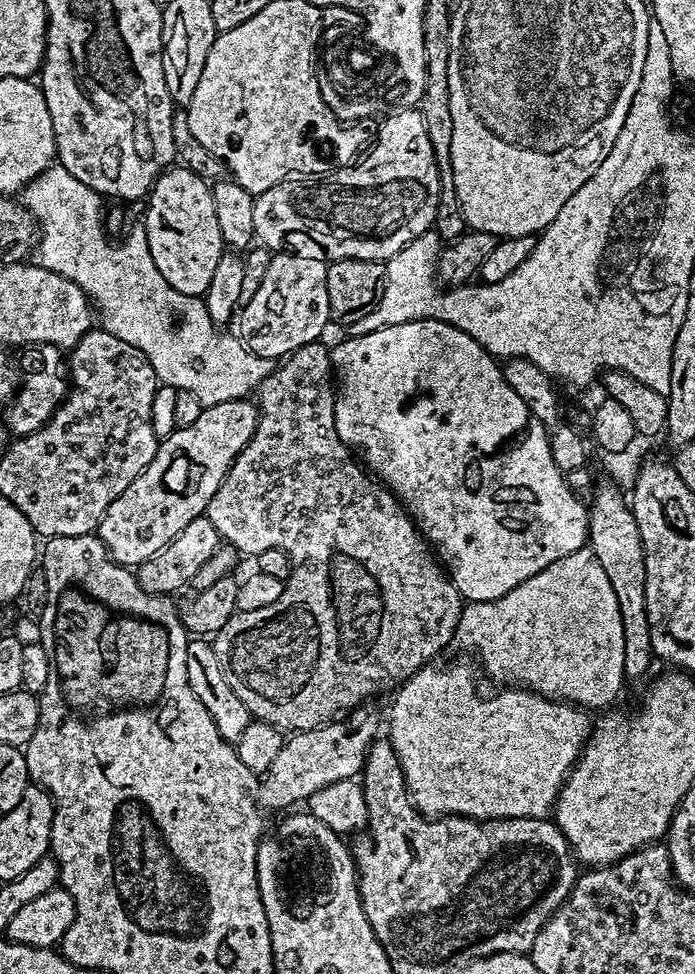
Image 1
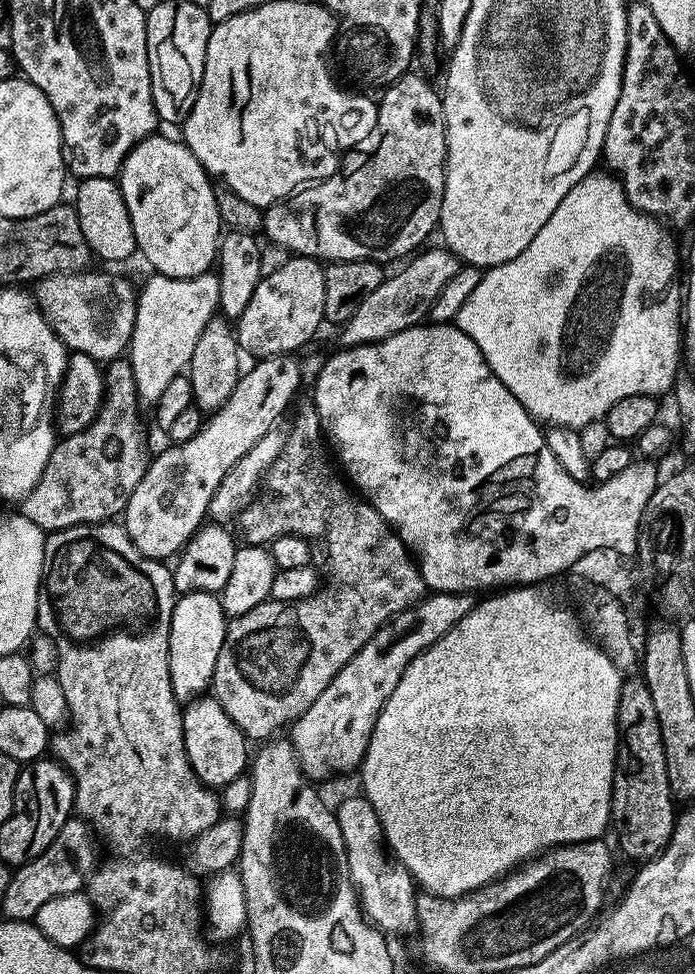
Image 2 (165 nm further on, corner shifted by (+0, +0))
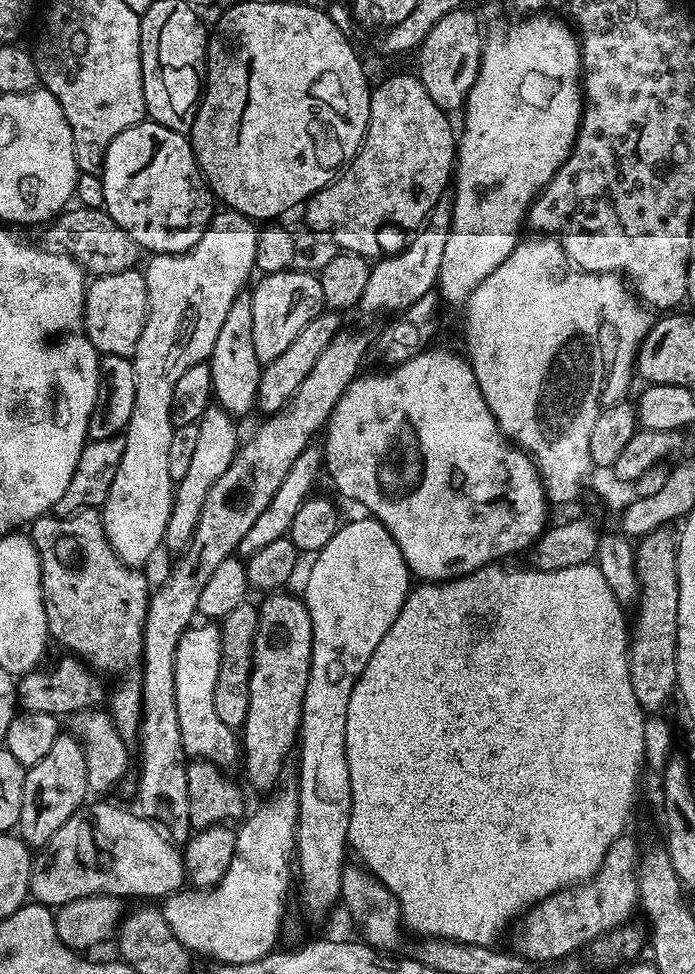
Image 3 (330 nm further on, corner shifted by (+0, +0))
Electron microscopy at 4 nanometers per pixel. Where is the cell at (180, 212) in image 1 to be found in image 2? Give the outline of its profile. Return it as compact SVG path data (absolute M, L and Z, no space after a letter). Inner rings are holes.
M153 134L138 142L130 150L120 167L118 183L130 220L134 226L134 238L139 255L144 255L153 264L155 271L170 278L194 278L213 267L222 239L220 211L216 201L213 177L194 158L192 151L179 139Z

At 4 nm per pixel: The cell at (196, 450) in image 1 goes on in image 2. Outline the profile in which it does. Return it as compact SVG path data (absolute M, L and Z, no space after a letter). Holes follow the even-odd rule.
M292 354L257 359L253 363L256 365L241 375L234 386L234 394L224 403L223 408L209 419L212 420L209 424L207 421L201 426L194 438L185 444L172 444L165 452L160 452L157 456L155 453L151 457L142 482L138 482L134 494L130 494L128 505L122 513L124 528L130 534L134 546L138 546L138 550L142 550L146 558L167 561L168 556L175 557L205 523L210 498L214 498L214 490L218 490L222 478L226 478L226 474L246 455L250 446L254 446L254 442L262 438L262 434L281 423L280 415L287 410L288 403L295 398L296 391L300 388L300 364L296 359Z

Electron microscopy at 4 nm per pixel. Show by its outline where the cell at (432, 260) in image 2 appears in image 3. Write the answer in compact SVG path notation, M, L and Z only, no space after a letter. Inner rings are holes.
M341 330L318 354L318 362L306 374L306 378L298 386L295 396L288 401L286 407L267 417L268 420L248 441L239 445L236 456L230 462L226 474L210 486L210 494L206 494L206 502L202 505L202 514L198 518L198 526L194 530L194 538L184 549L180 560L172 568L172 573L164 580L164 585L160 589L153 591L148 597L148 613L144 623L144 658L142 661L142 673L140 681L140 730L138 741L140 740L140 781L136 784L136 805L135 811L143 816L145 820L155 822L163 826L170 833L171 839L176 842L184 842L189 839L190 825L188 823L188 787L186 786L186 770L189 761L184 754L182 746L182 734L178 726L178 708L174 706L174 658L178 650L178 642L182 634L197 619L198 616L198 597L202 594L202 589L206 587L206 582L214 574L214 569L239 549L242 538L246 538L246 530L254 526L254 521L258 519L258 514L270 506L270 498L278 492L278 486L286 479L286 474L290 474L290 466L294 466L294 458L302 454L315 440L316 435L325 431L326 425L338 398L350 386L350 382L361 375L362 368L360 363L364 360L364 355L370 352L370 336L364 332L348 332Z

